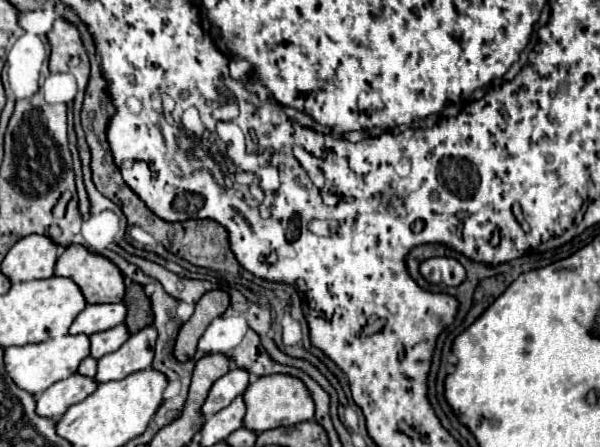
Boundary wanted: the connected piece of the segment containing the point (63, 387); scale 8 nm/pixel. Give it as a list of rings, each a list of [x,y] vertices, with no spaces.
[[[75,373],[73,377],[57,381],[49,389],[45,389],[43,393],[39,393],[35,397],[35,401],[37,401],[35,413],[39,417],[59,419],[71,405],[83,401],[95,389],[97,389],[97,383],[93,379]]]

